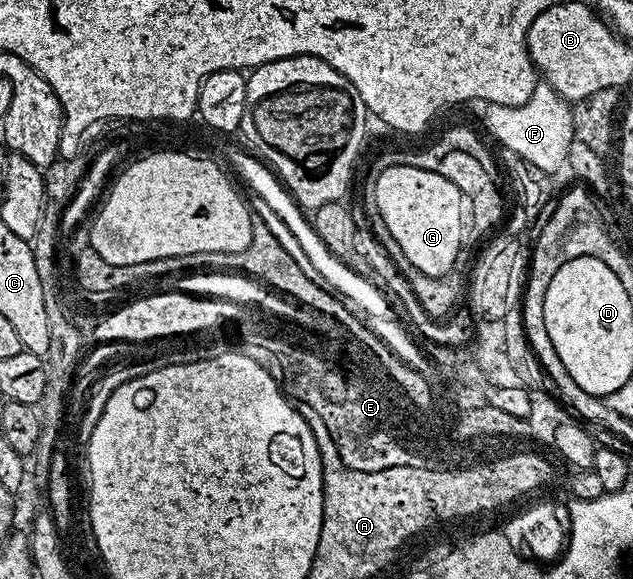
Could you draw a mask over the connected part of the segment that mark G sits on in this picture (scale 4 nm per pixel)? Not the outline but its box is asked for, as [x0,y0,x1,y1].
[372,165,463,278]

